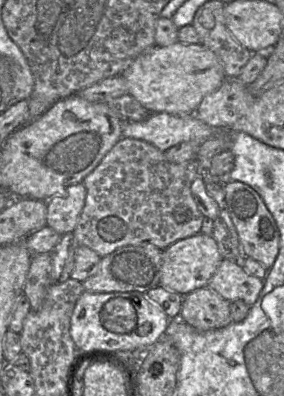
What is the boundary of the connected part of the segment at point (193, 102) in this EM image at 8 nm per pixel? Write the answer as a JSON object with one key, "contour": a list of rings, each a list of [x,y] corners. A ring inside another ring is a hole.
{"contour":[[[180,41],[169,46],[154,45],[140,54],[121,74],[127,81],[128,94],[152,113],[195,114],[203,98],[217,90],[227,79],[219,57],[202,44]]]}

